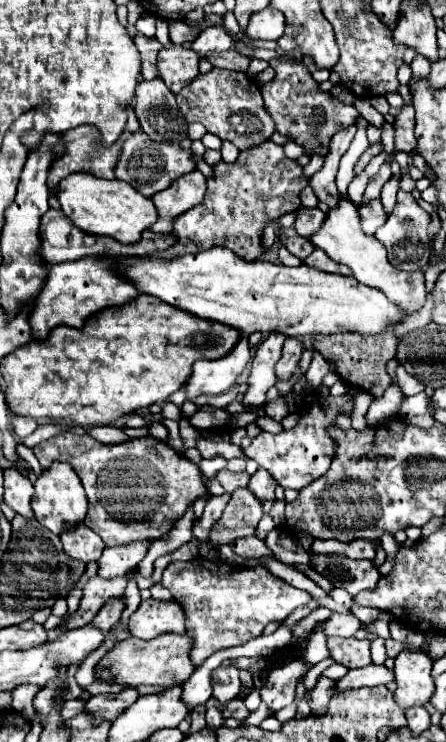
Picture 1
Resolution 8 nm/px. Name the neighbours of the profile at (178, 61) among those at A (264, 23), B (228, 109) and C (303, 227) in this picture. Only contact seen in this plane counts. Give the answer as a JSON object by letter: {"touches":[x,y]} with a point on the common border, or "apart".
{"A":"apart","B":{"touches":[187,84]},"C":"apart"}

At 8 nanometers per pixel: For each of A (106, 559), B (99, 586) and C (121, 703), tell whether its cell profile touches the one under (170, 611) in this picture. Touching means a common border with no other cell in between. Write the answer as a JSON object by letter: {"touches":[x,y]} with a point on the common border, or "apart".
{"A":"apart","B":"apart","C":"apart"}

